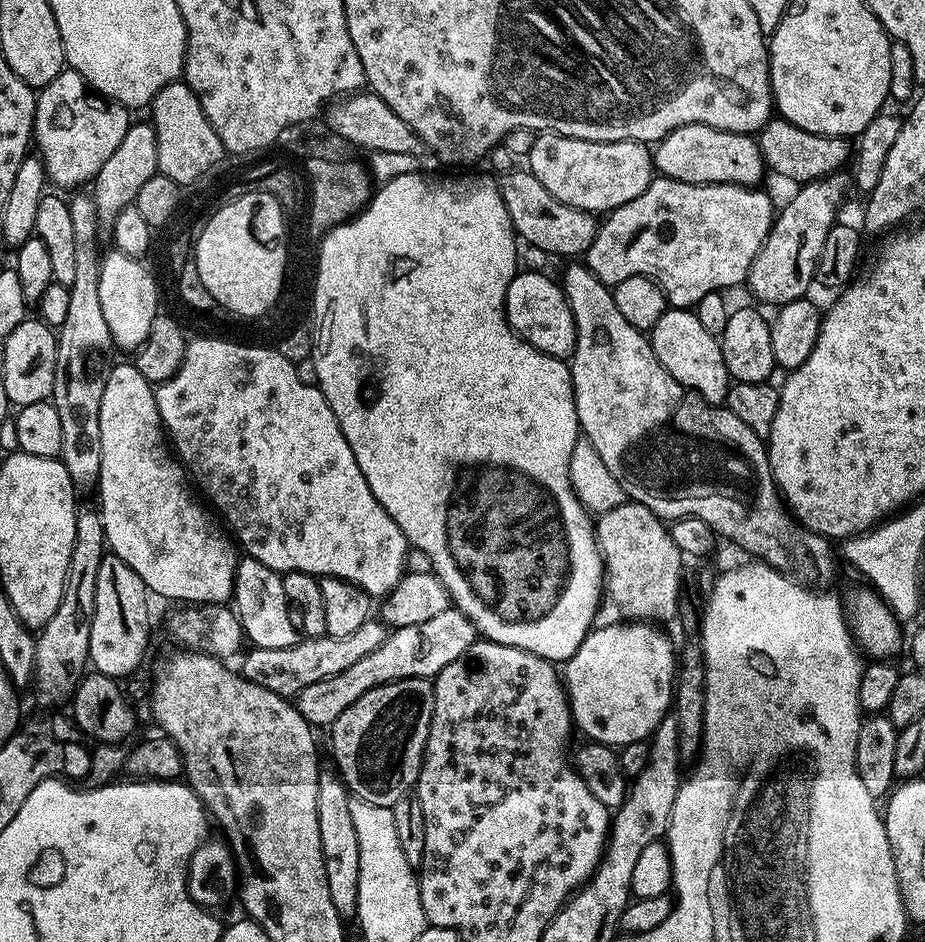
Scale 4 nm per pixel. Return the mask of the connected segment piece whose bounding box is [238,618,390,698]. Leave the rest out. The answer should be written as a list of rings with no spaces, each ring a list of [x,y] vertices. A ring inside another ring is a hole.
[[[373,618],[364,622],[361,629],[346,634],[343,638],[325,634],[297,639],[294,646],[252,646],[243,653],[244,661],[238,665],[238,671],[250,682],[254,682],[254,686],[262,686],[262,690],[270,690],[285,698],[295,698],[302,690],[306,690],[306,686],[314,686],[314,682],[322,682],[322,678],[334,678],[334,674],[342,674],[342,670],[362,662],[362,658],[378,650],[388,640],[389,635],[390,629],[383,619]]]

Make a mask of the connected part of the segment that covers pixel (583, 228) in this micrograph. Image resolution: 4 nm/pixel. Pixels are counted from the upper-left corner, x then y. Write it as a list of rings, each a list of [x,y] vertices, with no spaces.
[[[513,170],[499,181],[500,193],[504,199],[506,210],[512,219],[512,225],[516,227],[516,235],[521,241],[533,244],[536,248],[541,248],[544,252],[553,252],[556,256],[572,256],[568,258],[580,258],[588,251],[588,247],[594,242],[596,231],[598,229],[598,220],[591,212],[583,212],[574,206],[566,206],[566,202],[558,202],[542,182],[532,175],[531,171]]]

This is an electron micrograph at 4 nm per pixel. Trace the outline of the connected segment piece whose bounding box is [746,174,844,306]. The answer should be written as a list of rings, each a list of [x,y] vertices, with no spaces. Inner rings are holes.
[[[840,174],[826,176],[823,180],[812,180],[809,184],[797,187],[792,201],[779,209],[770,234],[748,271],[747,287],[752,287],[758,299],[779,306],[809,295],[808,287],[812,279],[817,279],[826,238],[832,225],[837,223],[836,211],[844,200],[842,177]]]

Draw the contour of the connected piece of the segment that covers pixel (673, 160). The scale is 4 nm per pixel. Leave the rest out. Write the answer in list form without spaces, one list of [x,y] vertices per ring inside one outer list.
[[[687,124],[674,129],[654,148],[654,168],[661,177],[687,184],[742,184],[756,186],[766,165],[759,143],[743,132],[727,132],[705,124]]]

